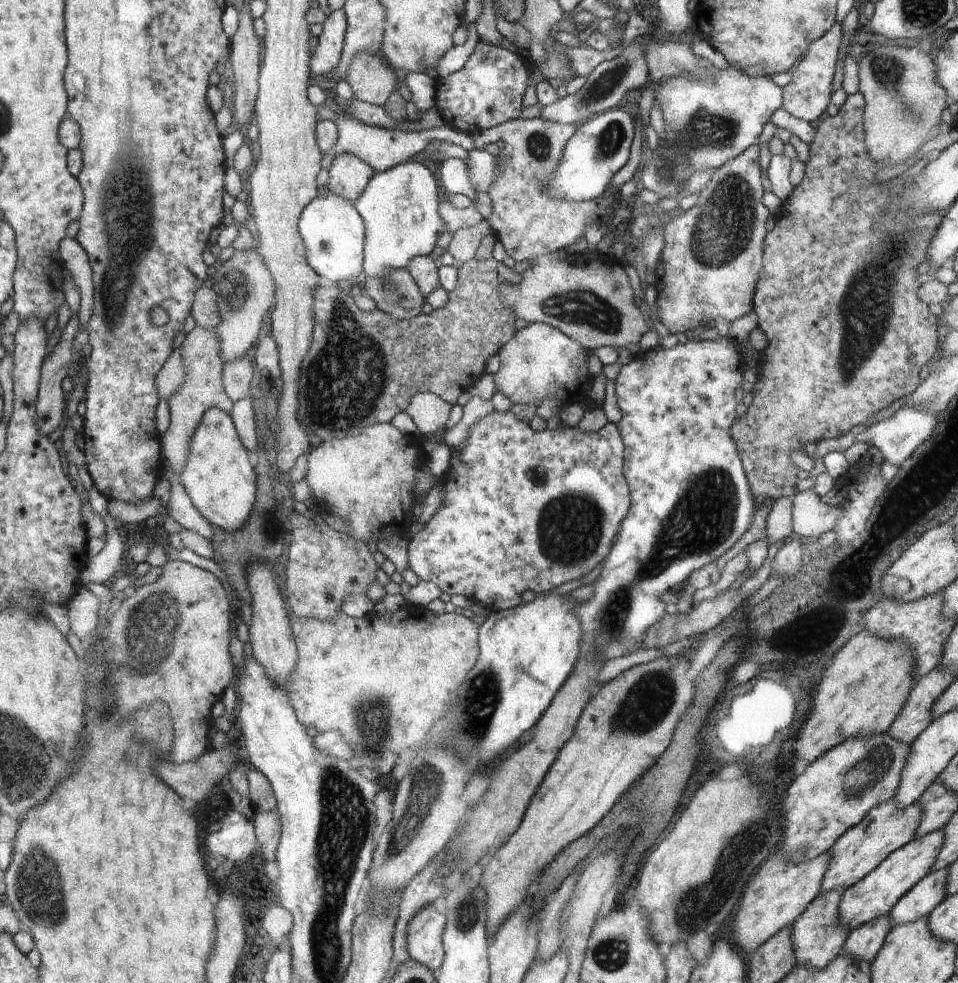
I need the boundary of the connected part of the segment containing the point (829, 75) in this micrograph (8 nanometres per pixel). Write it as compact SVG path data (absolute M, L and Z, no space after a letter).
M836 22L824 36L810 44L802 60L790 70L791 81L784 87L783 107L794 118L804 119L810 123L813 120L819 120L822 112L830 107L830 90L832 90L836 63L839 60L839 46L841 45L842 37L841 23Z

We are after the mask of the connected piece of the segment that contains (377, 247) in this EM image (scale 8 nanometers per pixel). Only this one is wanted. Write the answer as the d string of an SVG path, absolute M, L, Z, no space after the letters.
M406 161L376 173L353 202L365 226L362 272L368 277L386 277L392 269L404 269L419 255L428 255L438 238L442 218L438 214L440 192L432 172L420 161Z

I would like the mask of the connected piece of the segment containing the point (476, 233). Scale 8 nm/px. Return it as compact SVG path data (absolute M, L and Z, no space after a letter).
M486 219L480 224L457 230L447 246L447 251L456 262L464 264L476 256L477 248L487 234L492 234L492 230Z

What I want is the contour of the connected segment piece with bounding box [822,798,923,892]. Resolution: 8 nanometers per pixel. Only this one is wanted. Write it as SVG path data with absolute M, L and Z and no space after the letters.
M892 800L884 801L884 806L876 806L872 814L856 826L856 830L847 830L831 848L833 857L828 867L827 874L823 878L822 891L831 892L844 885L845 890L862 881L868 873L874 872L890 854L895 850L902 849L910 841L918 836L919 824L923 820L923 806L916 801L908 808L902 808Z

